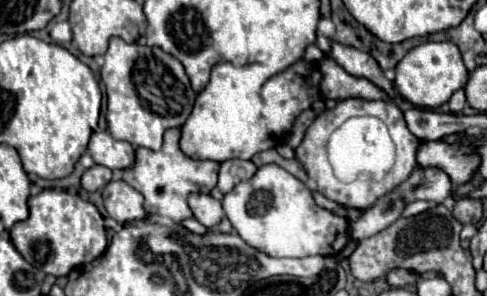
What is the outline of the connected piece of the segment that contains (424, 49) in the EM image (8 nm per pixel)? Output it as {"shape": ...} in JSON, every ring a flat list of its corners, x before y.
{"shape":[[422,43,414,49,410,49,404,59,396,65,396,81,394,87,400,91,400,95,410,101,416,107,436,109,442,103,446,103,454,91,462,89,468,81,468,69,462,63,460,49,450,43]]}

